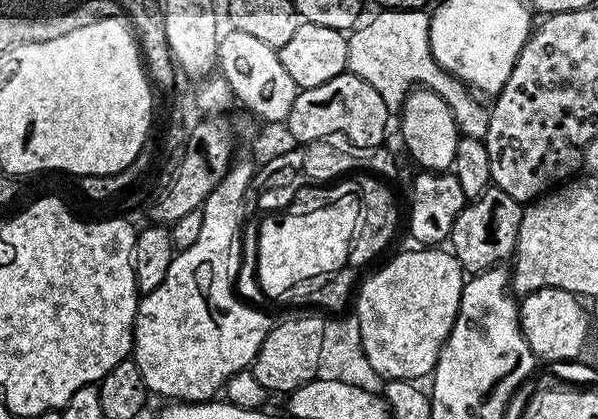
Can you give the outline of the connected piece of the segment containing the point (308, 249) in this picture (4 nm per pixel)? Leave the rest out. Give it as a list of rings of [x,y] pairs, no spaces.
[[[354,197],[341,198],[336,205],[325,206],[317,213],[304,217],[292,217],[284,212],[273,214],[261,222],[257,230],[257,282],[269,298],[284,299],[291,284],[312,282],[315,278],[324,278],[336,270],[346,269],[349,251],[353,249],[355,232],[354,218],[357,218],[357,202]]]

